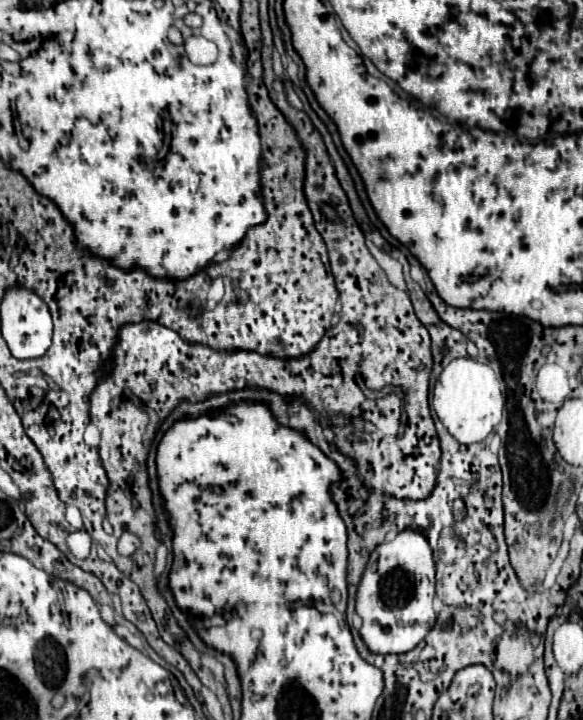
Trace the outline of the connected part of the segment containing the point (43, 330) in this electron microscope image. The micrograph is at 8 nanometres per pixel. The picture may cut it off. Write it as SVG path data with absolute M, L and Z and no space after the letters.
M17 285L7 289L1 301L1 333L9 345L9 351L17 359L37 359L41 357L51 345L53 321L47 309L47 303L31 289Z

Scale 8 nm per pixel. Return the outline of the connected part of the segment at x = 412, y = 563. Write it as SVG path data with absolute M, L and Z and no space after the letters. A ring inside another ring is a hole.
M407 527L399 531L393 541L377 545L369 557L369 563L357 587L357 613L363 619L361 639L365 641L369 651L385 655L385 653L407 653L413 647L417 647L417 643L421 643L427 637L427 633L433 629L437 621L433 599L435 599L435 561L427 535L421 529Z

